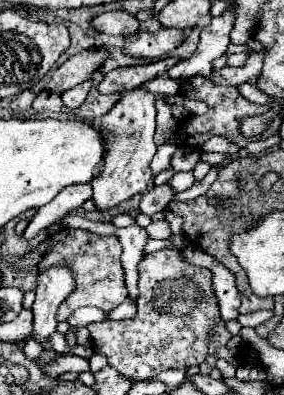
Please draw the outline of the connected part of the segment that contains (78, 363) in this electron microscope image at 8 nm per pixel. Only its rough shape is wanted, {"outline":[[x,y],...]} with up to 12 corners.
{"outline":[[73,354],[43,364],[41,372],[55,378],[61,372],[89,372],[89,360]]}

